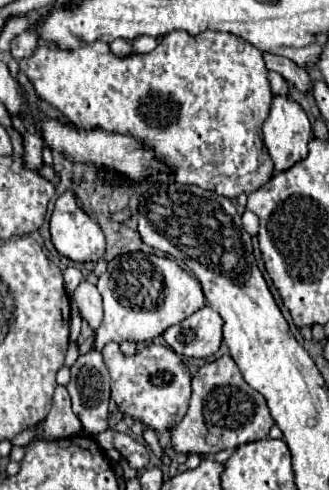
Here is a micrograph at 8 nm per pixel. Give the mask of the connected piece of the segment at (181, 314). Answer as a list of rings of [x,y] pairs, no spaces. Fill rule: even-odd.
[[[127,253],[119,255],[107,263],[107,271],[99,277],[99,293],[103,295],[105,317],[101,327],[95,331],[95,349],[103,349],[109,341],[151,341],[161,335],[167,327],[181,323],[185,317],[193,315],[205,307],[205,295],[201,291],[199,279],[179,267],[169,257],[157,257],[147,253]]]

